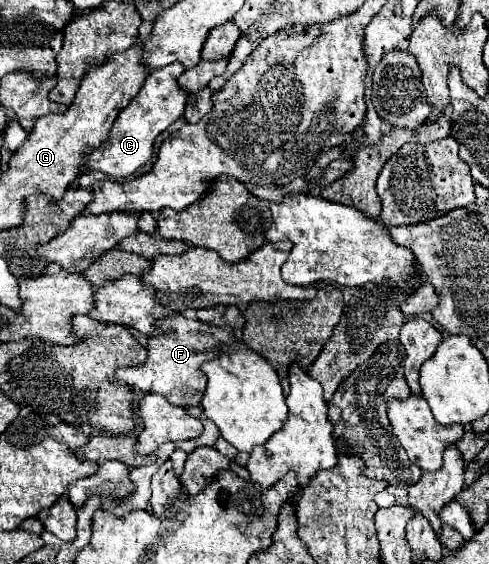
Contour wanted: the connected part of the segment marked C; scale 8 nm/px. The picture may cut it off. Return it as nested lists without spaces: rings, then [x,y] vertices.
[[[174,61],[156,71],[152,69],[148,79],[144,81],[144,85],[140,87],[138,95],[116,117],[108,139],[90,153],[90,157],[84,165],[84,171],[96,169],[96,171],[102,171],[102,173],[114,175],[114,177],[126,177],[126,175],[132,175],[134,171],[138,171],[150,159],[154,139],[166,127],[170,127],[178,117],[182,117],[182,113],[186,109],[186,101],[188,101],[190,93],[186,93],[186,89],[182,89],[178,85],[178,77],[184,71],[186,71],[186,67],[180,61]]]

